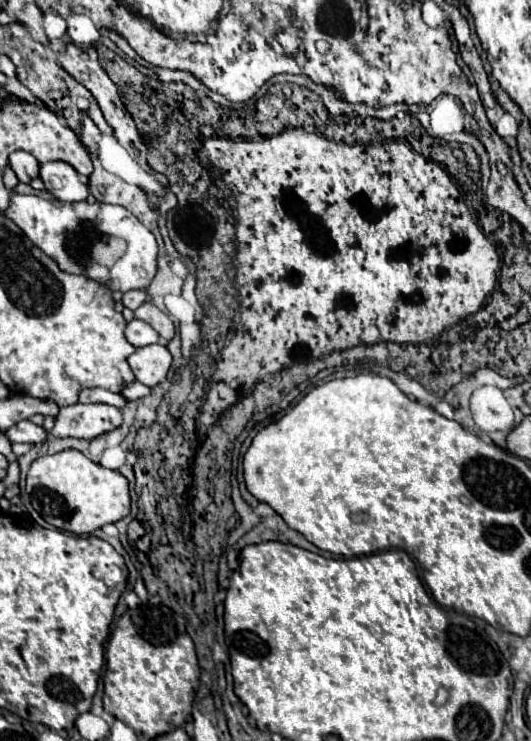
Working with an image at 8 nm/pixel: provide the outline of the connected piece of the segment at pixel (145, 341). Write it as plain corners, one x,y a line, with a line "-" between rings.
134,318
128,326
126,326
126,338
132,346
140,348
140,346
148,346
160,340
160,336
156,334
156,330
152,326
148,326
148,322

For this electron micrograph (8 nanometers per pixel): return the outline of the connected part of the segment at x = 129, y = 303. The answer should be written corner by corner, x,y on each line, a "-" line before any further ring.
128,290
128,292
124,292
124,296
122,296
124,306
130,308
130,310
136,310
136,308
138,308
140,304
144,304
146,300
148,300
146,290

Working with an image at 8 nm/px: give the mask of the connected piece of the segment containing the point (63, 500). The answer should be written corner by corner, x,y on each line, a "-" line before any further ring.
64,450
52,456
40,456
32,462
28,476
26,476
26,492
30,494
30,502
34,510
52,526
64,532
72,534
90,534
98,528
102,528
108,522
118,522
124,516
130,514
130,494
128,494
128,480
116,472
102,468
100,464
88,460
82,452
78,450

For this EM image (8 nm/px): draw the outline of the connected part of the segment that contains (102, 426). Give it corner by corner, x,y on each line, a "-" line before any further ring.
72,404
60,408
52,434
56,438
96,438
122,424
122,410
108,404

